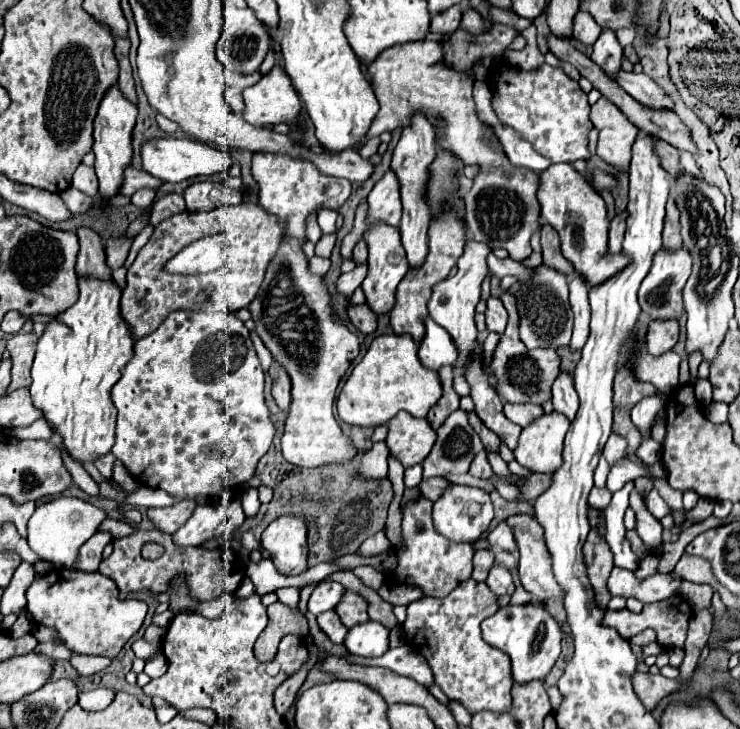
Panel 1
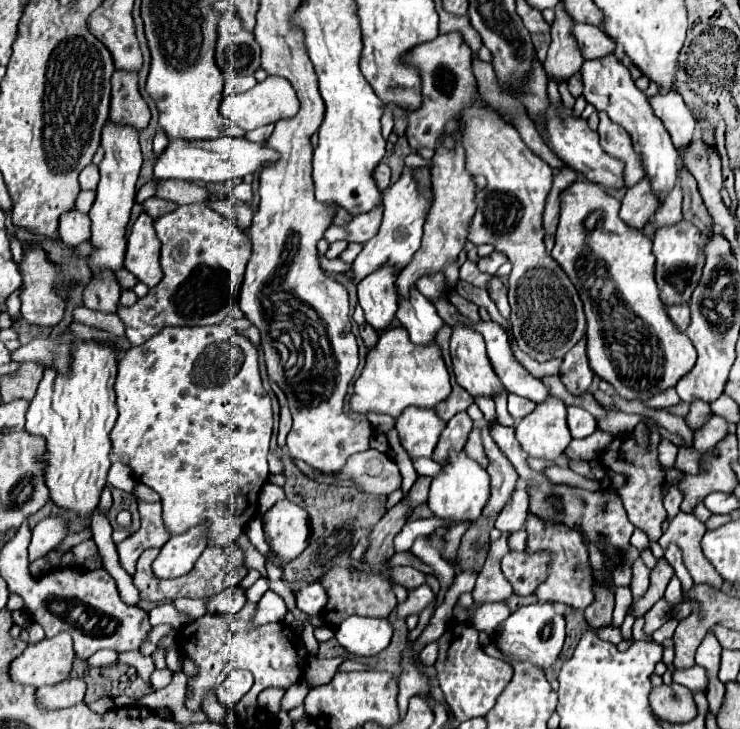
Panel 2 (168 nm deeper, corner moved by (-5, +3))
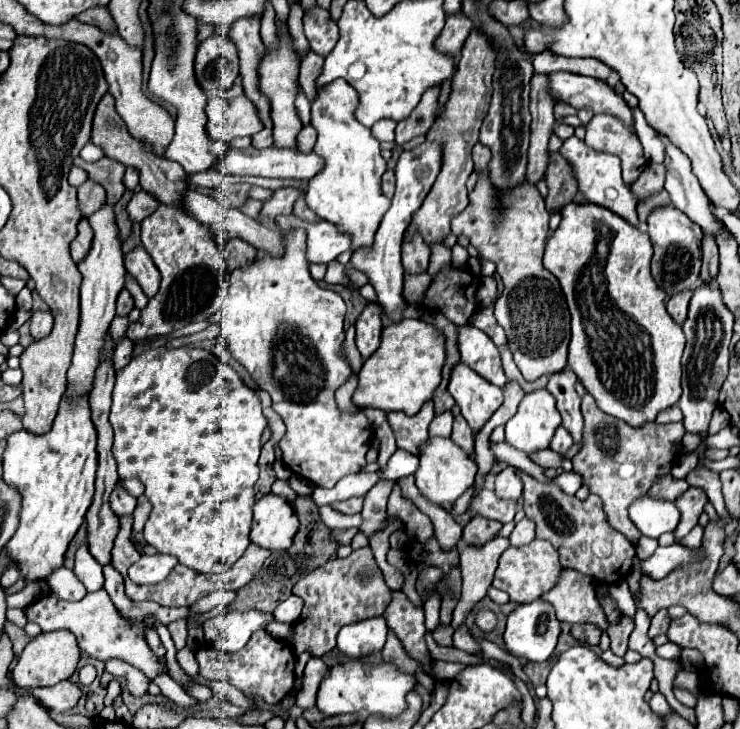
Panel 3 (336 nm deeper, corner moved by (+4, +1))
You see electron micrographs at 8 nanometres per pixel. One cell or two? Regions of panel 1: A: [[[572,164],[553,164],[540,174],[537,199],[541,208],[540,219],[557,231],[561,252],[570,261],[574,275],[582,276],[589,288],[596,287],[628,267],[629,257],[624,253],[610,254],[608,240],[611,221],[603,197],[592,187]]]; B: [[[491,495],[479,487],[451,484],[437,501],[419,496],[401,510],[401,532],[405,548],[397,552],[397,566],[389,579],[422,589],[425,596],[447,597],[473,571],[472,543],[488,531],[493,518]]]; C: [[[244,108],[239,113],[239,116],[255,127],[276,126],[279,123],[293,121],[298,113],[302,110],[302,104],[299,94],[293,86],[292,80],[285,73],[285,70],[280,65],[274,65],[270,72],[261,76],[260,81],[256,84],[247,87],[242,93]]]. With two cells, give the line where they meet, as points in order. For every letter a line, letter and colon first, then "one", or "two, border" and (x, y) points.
A: one
B: two, border (433, 502), (431, 507), (433, 527), (450, 540), (471, 544)
C: one

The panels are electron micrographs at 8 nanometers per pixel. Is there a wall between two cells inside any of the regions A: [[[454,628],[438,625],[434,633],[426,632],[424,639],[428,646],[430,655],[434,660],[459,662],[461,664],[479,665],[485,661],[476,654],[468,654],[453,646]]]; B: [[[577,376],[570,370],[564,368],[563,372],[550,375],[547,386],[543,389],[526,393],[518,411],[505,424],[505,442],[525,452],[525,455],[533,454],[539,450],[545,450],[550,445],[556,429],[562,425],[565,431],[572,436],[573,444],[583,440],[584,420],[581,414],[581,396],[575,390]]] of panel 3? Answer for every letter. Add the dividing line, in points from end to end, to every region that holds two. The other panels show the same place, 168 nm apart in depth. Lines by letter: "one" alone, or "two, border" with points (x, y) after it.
A: two, border (432, 633), (431, 636), (439, 645), (452, 646)
B: two, border (545, 386), (555, 400), (562, 424)

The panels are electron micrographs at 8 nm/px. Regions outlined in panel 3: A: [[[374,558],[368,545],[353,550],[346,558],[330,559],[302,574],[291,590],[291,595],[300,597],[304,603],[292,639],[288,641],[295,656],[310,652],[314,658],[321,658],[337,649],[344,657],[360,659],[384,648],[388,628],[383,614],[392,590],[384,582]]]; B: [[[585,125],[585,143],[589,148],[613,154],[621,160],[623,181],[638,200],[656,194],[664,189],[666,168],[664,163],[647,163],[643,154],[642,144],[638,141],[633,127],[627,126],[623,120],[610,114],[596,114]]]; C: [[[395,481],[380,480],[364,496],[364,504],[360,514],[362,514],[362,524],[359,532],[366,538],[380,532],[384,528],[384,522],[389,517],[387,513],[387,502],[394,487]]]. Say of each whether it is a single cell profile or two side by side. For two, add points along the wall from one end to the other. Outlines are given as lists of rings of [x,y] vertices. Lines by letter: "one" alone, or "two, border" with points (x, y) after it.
A: two, border (382, 616), (365, 617), (362, 620), (344, 625), (337, 633), (337, 648)
B: two, border (647, 163), (639, 175), (629, 187)
C: one

